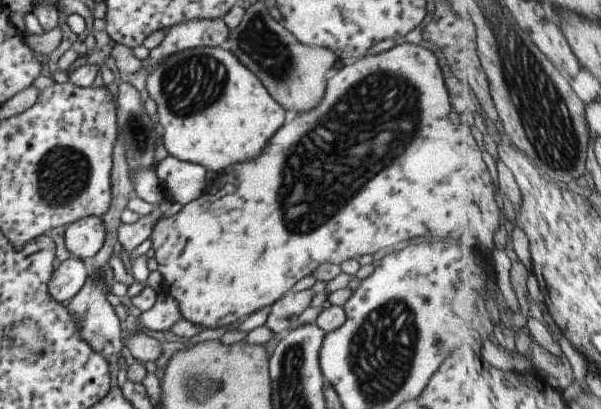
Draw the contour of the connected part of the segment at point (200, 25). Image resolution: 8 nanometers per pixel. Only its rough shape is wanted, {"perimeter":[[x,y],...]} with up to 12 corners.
{"perimeter":[[223,18],[183,21],[142,62],[150,69],[185,49],[221,47]]}

